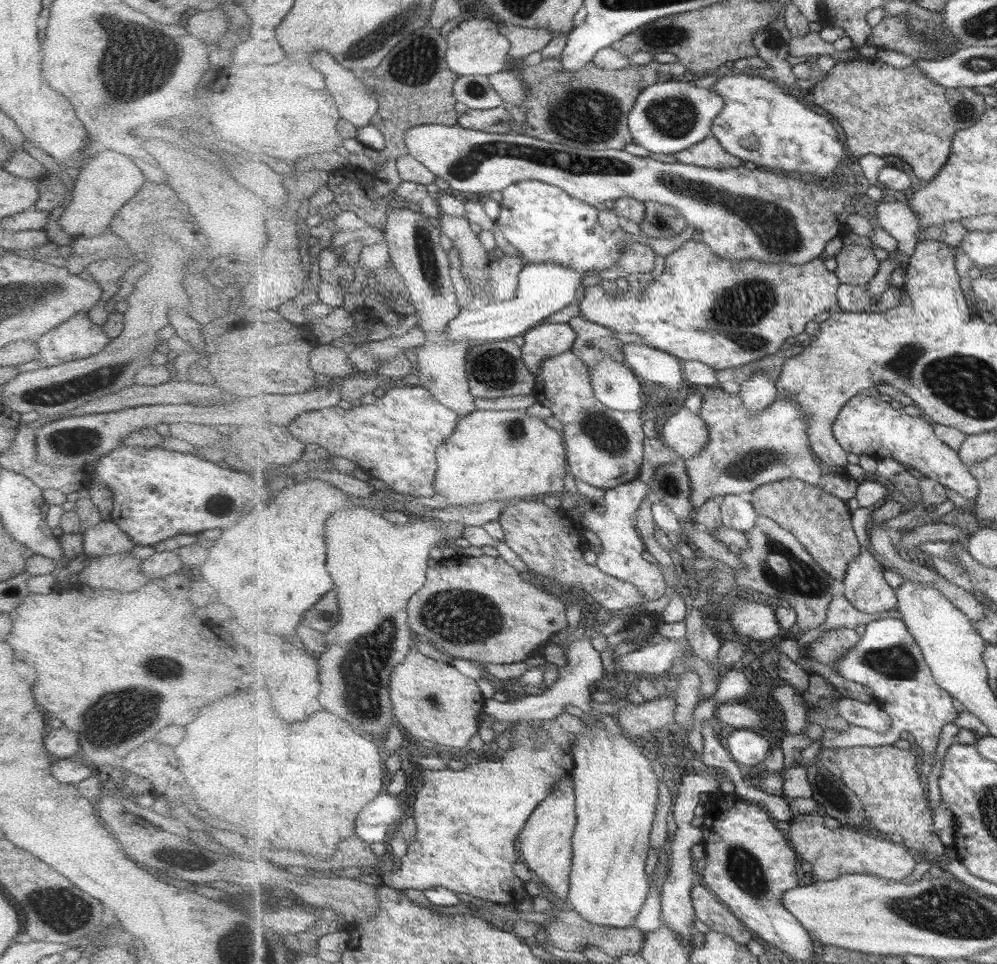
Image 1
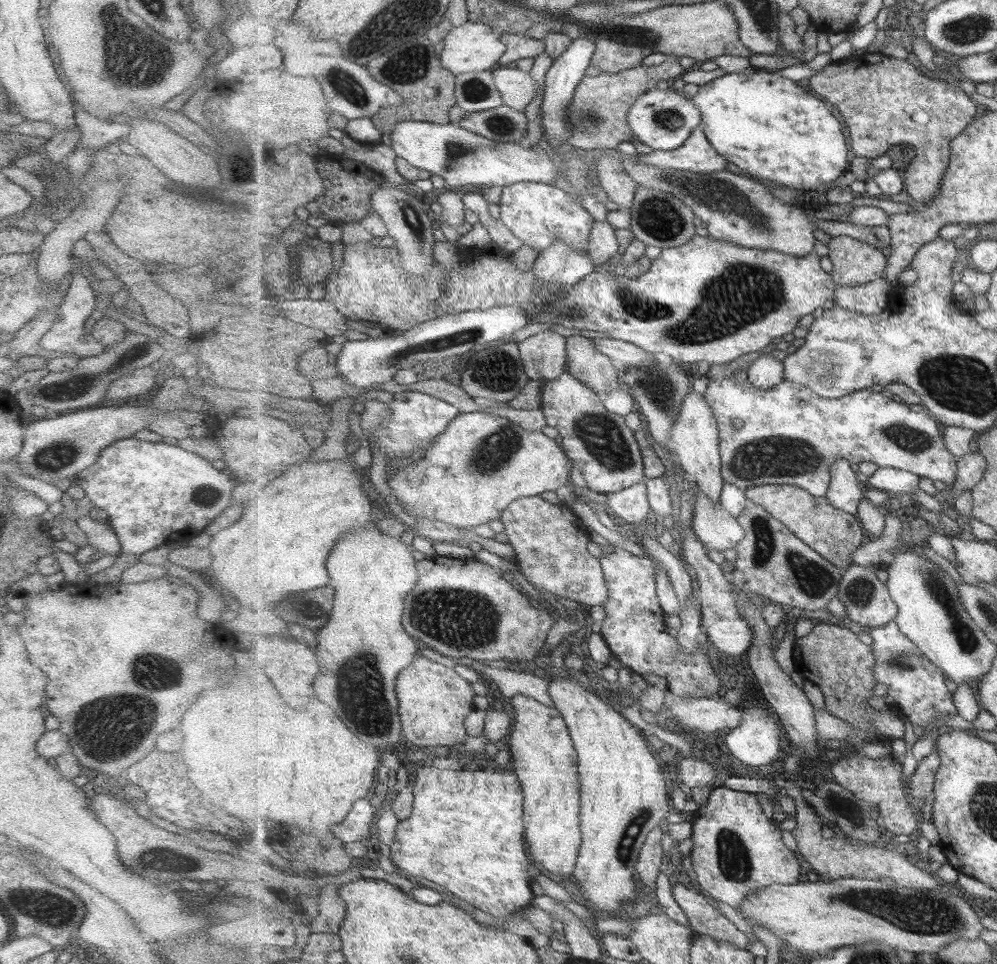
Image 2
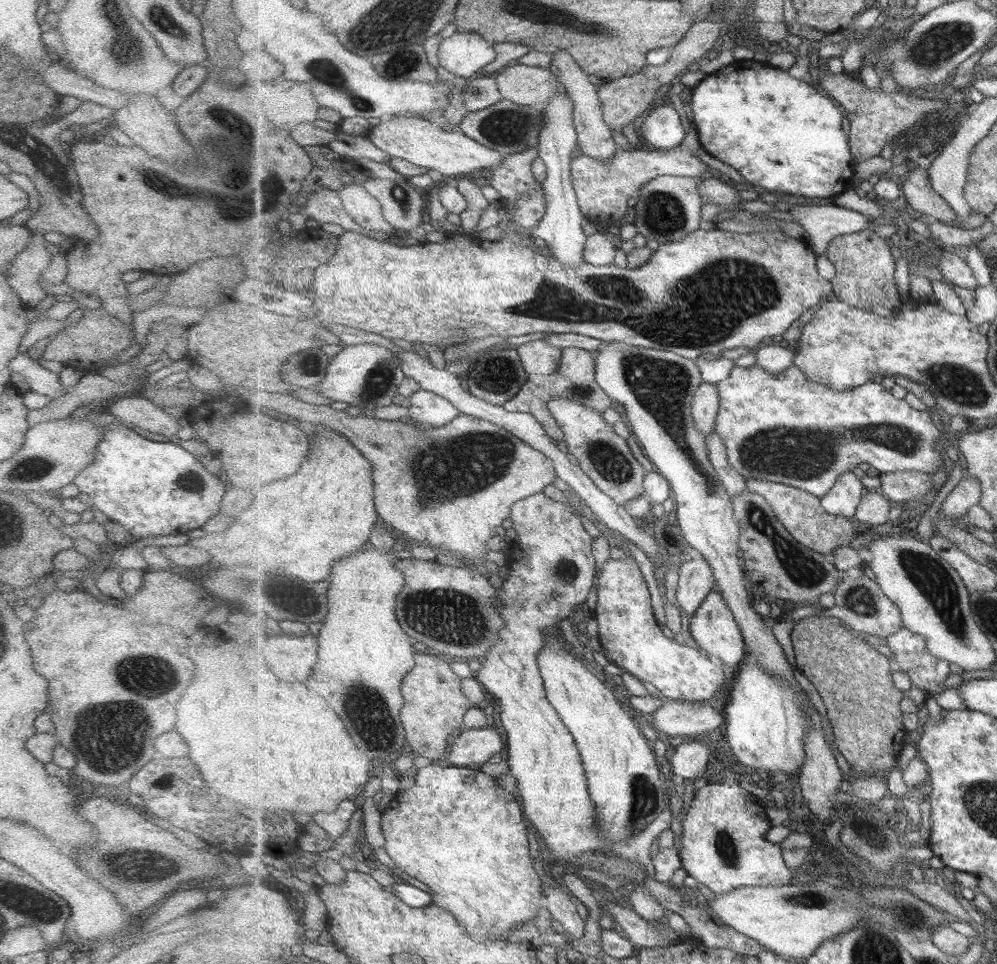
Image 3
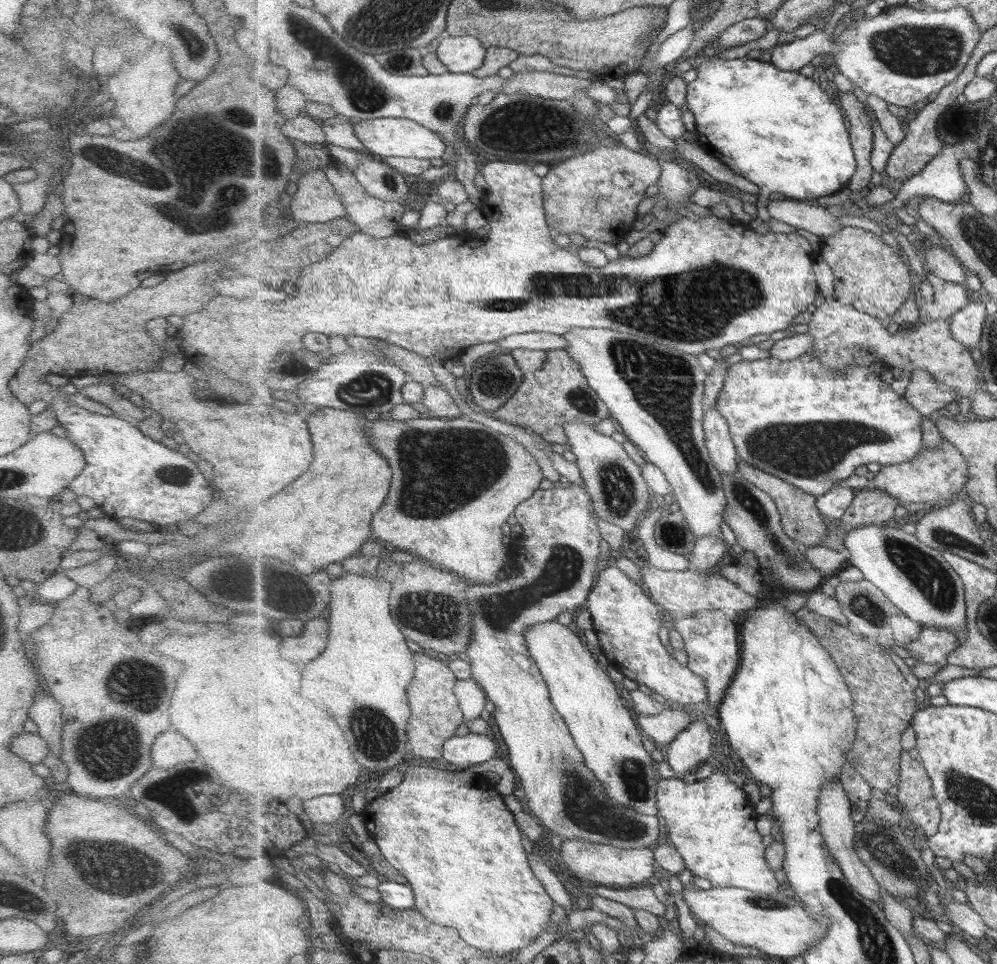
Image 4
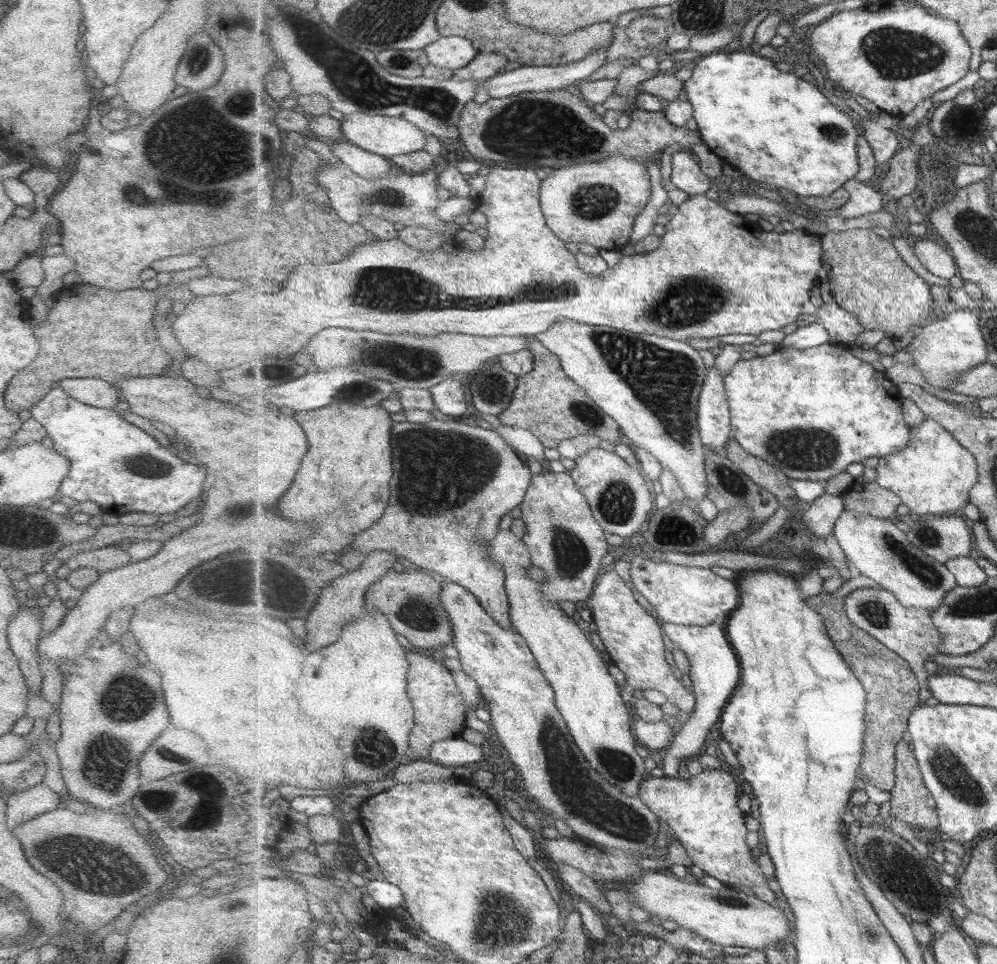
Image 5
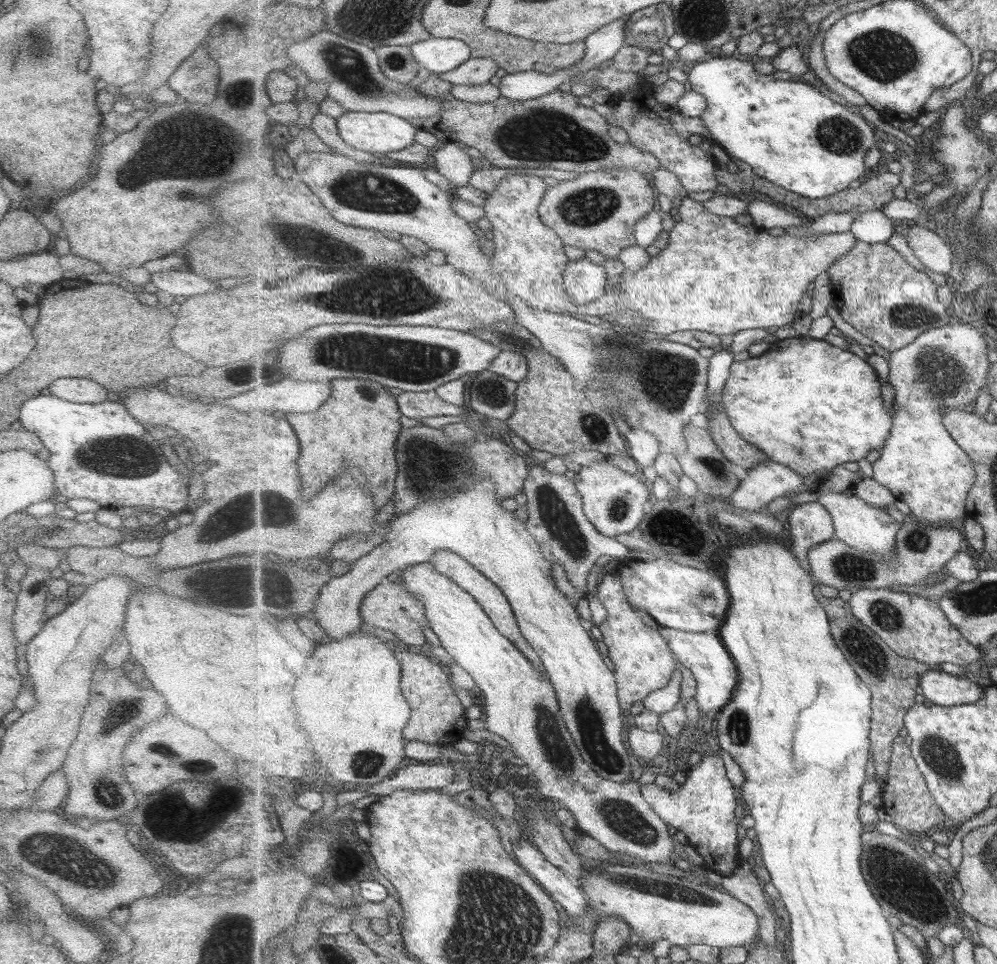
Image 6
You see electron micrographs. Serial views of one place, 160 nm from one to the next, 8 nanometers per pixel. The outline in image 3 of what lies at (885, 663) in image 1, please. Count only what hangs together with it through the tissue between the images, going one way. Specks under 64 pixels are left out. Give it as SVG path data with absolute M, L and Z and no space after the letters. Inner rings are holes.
M903 628L886 641L893 653L892 664L897 664L899 671L908 672L913 688L919 688L925 699L937 700L945 692L942 686L952 673L952 664L932 656L927 640L911 630Z

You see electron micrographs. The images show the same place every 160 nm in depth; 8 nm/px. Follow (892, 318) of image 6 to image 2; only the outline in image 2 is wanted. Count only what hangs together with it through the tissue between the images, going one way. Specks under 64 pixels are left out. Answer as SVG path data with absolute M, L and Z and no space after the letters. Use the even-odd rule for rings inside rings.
M847 235L832 237L828 247L837 288L867 285L884 277L889 255L885 256L882 248Z

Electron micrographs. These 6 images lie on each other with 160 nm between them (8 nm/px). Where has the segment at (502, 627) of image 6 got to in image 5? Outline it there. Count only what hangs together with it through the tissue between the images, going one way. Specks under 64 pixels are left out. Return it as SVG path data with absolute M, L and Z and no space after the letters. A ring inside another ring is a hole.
M433 420L429 424L408 421L395 423L392 430L392 447L394 477L390 484L392 495L389 506L375 526L356 534L349 549L367 556L377 549L395 551L399 556L411 561L416 568L464 585L480 600L488 613L496 618L499 625L509 629L513 625L506 588L506 572L495 560L490 560L486 544L500 531L501 518L513 508L519 507L528 494L534 474L531 474L525 456L485 424L461 424L459 420ZM475 511L479 511L483 517L482 536L472 542L461 536L456 528L469 513Z

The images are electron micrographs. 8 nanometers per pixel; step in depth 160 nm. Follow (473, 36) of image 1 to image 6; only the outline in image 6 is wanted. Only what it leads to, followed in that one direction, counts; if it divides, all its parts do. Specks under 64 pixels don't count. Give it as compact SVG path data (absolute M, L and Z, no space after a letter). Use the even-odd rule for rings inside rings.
M429 38L410 47L421 66L439 75L459 68L472 57L471 47L455 38Z

